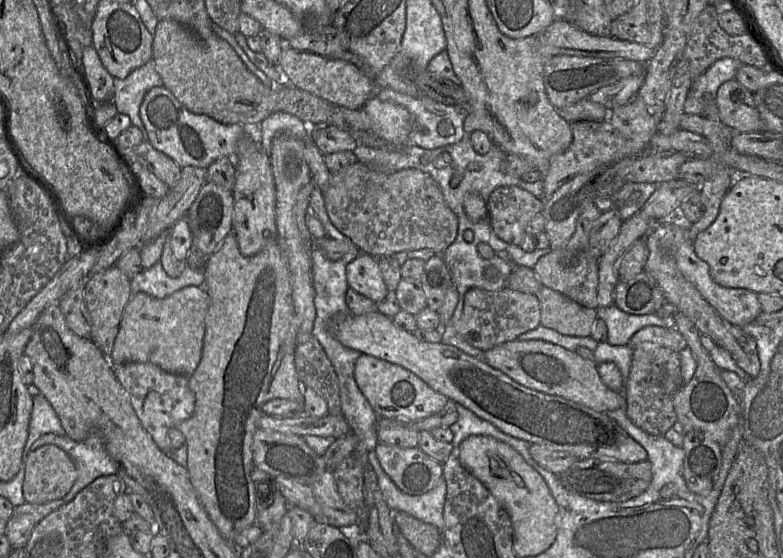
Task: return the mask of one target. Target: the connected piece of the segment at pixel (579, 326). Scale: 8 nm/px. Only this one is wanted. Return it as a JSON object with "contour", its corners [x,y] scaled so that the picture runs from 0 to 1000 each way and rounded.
{"contour":[[[691,514],[687,525],[690,581],[718,600],[733,604],[755,602],[762,572],[761,556],[748,552],[724,530]]]}

